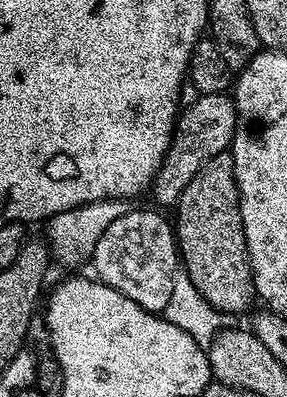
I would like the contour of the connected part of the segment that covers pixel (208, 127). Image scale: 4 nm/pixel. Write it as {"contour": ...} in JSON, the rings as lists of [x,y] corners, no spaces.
{"contour":[[[230,94],[199,95],[188,107],[186,104],[182,108],[181,114],[175,120],[175,131],[171,134],[171,144],[165,153],[165,161],[159,166],[153,184],[153,196],[160,203],[160,208],[174,208],[181,193],[185,193],[185,185],[189,185],[189,181],[193,181],[193,177],[197,177],[197,173],[201,173],[201,169],[209,165],[209,161],[230,148],[236,125],[235,100]]]}

